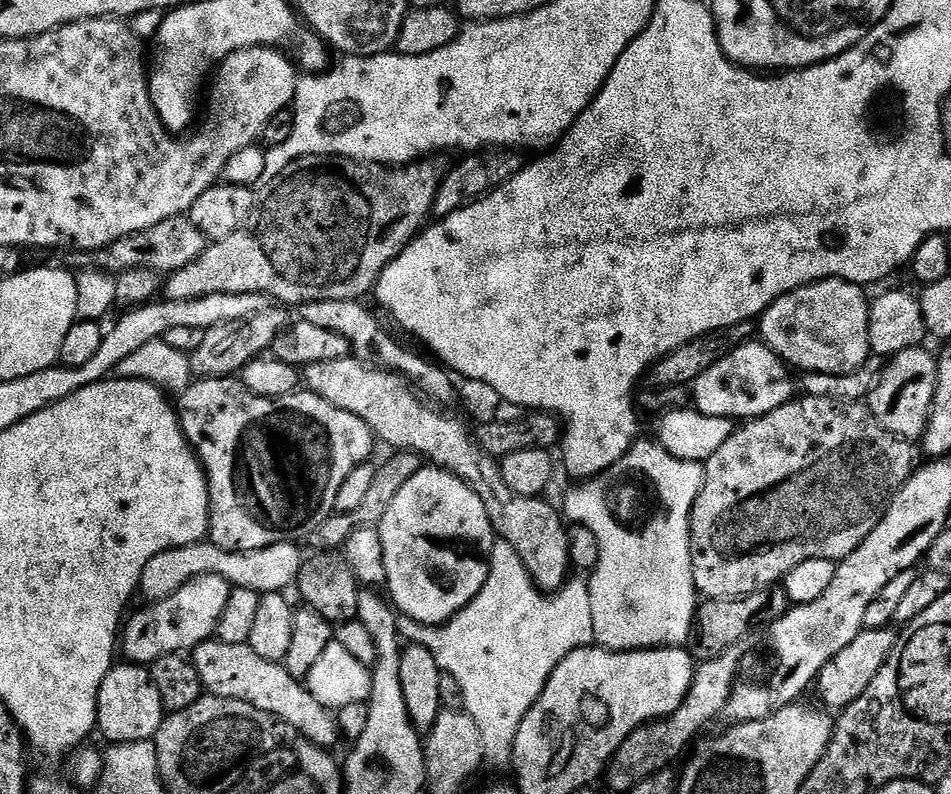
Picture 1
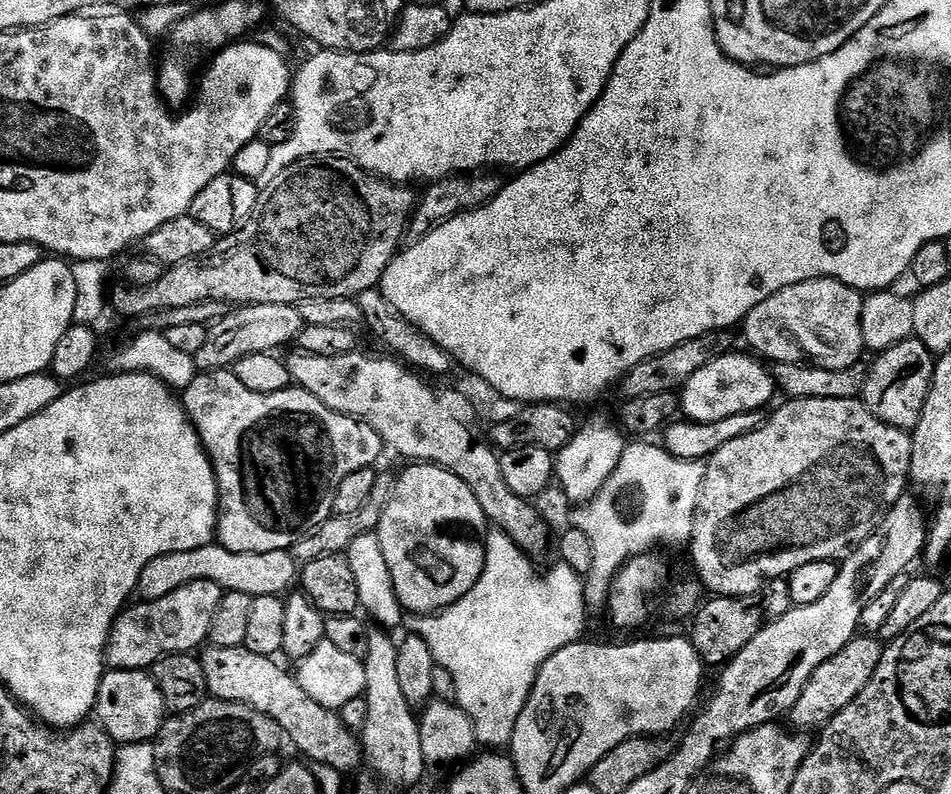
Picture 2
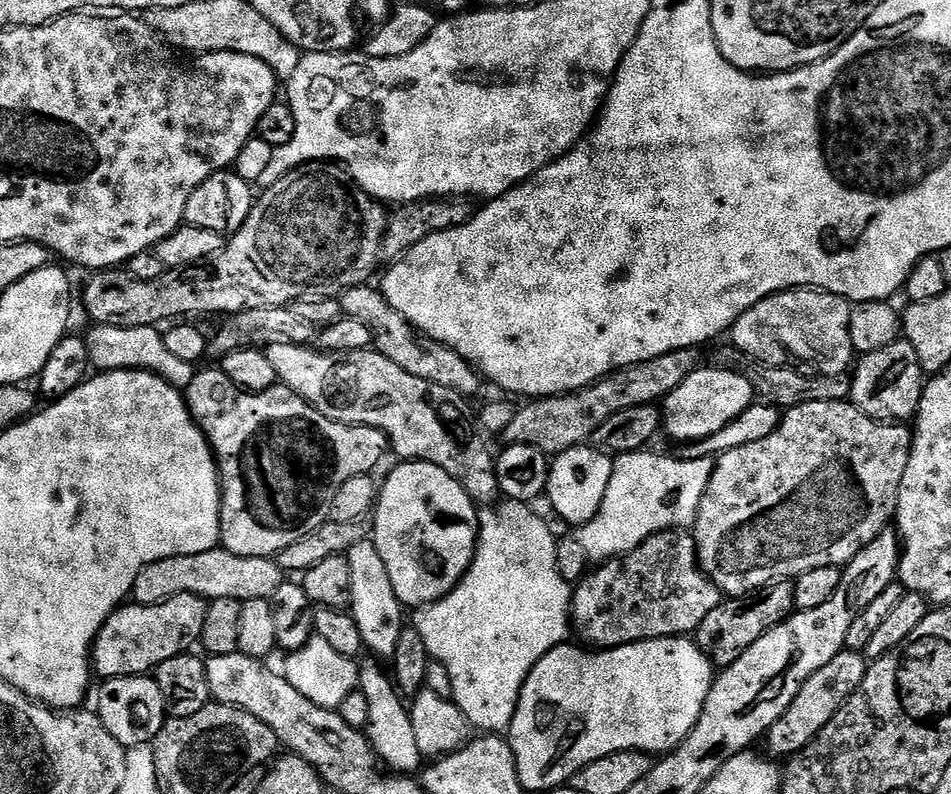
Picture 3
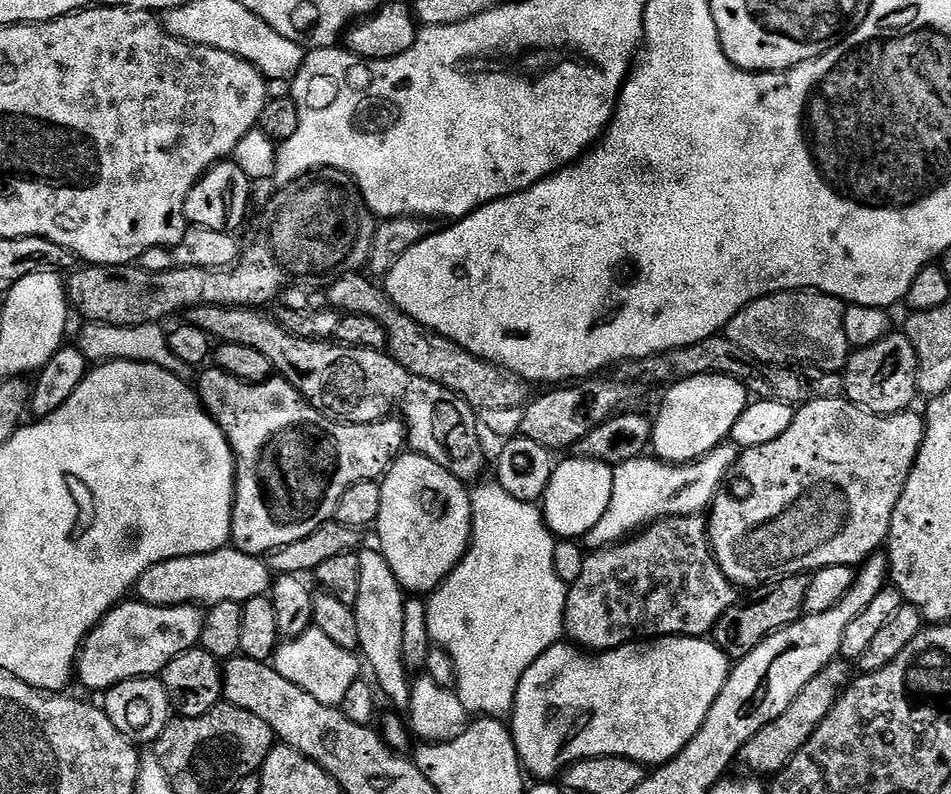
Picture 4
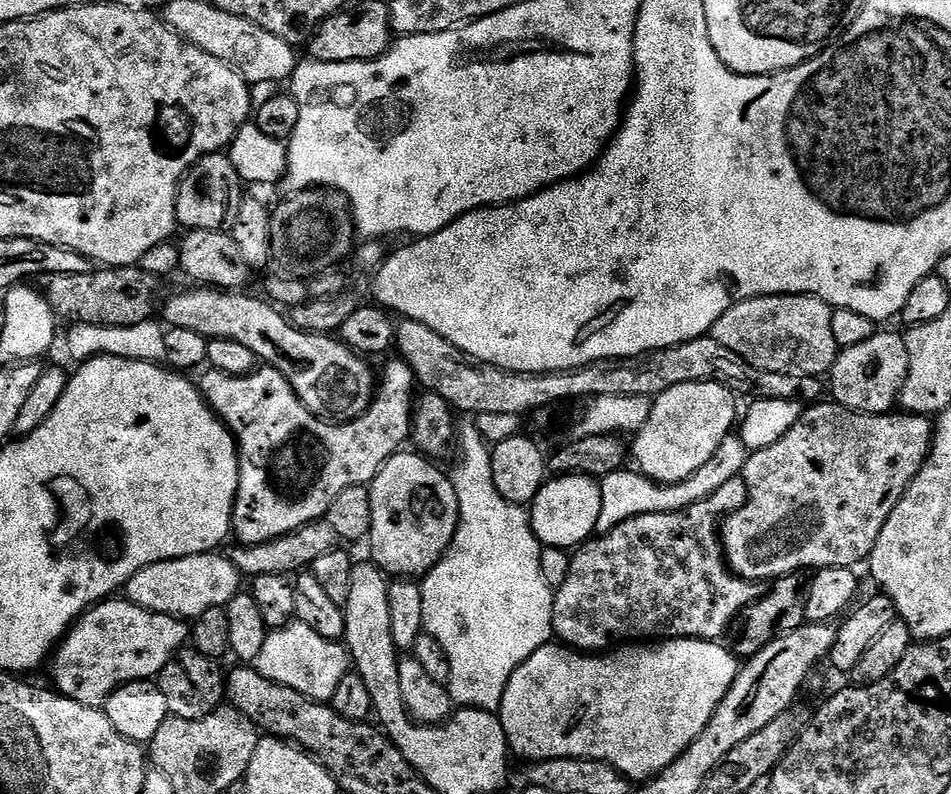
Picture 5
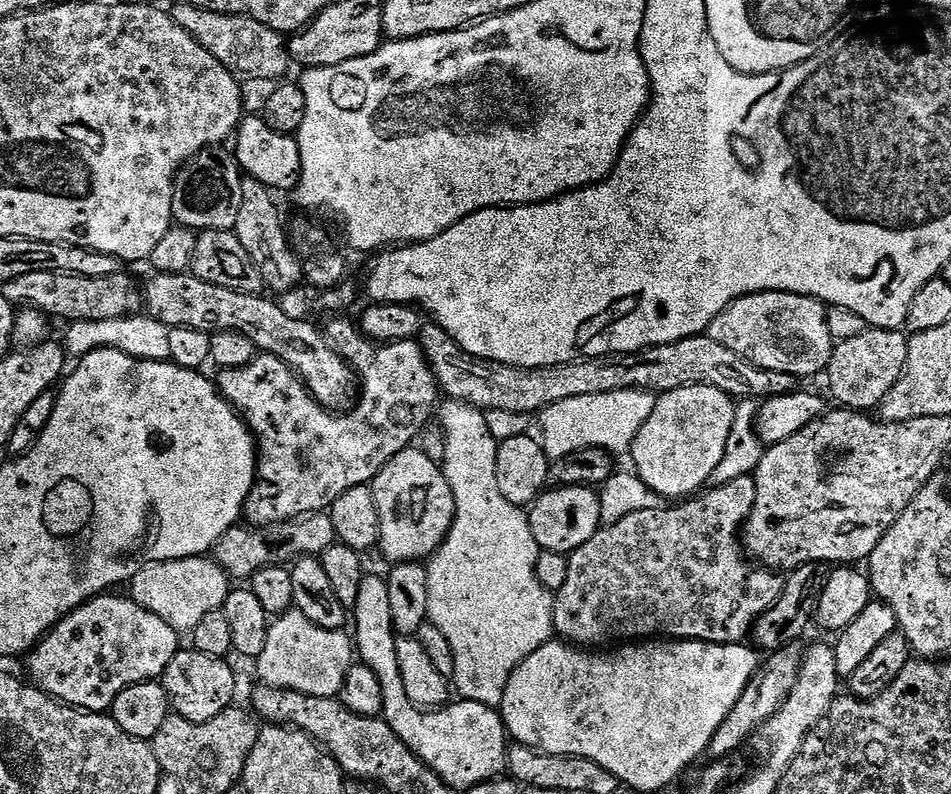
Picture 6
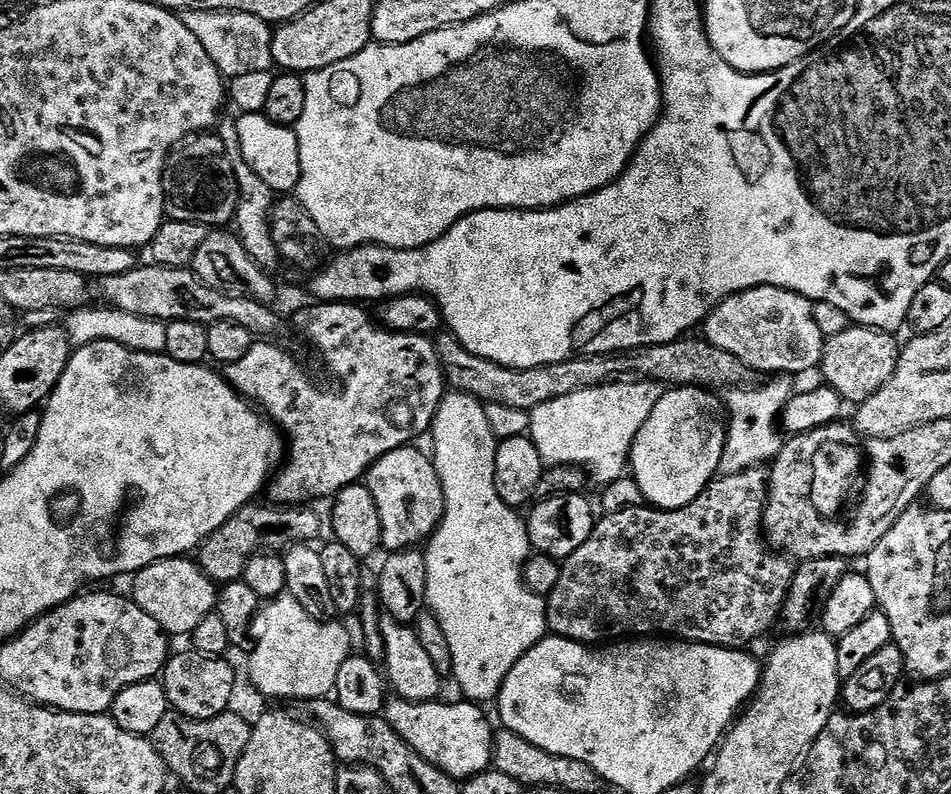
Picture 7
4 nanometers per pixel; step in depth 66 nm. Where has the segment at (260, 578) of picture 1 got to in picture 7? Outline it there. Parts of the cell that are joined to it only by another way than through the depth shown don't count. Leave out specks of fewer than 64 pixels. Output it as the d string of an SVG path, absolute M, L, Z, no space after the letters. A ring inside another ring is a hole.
M188 558L159 560L135 573L131 581L131 599L135 600L142 610L146 610L146 614L150 614L150 618L154 618L154 622L158 622L164 633L172 638L187 637L196 629L198 622L202 622L204 616L213 615L216 607L217 585L190 561Z

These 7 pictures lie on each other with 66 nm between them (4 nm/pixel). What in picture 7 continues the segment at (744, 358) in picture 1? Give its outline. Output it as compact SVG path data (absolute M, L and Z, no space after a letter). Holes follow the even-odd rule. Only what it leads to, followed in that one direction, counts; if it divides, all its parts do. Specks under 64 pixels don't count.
M672 386L661 395L659 402L652 406L650 418L642 422L638 434L632 439L630 453L630 476L641 491L643 499L651 507L663 508L665 512L678 510L702 490L720 471L720 459L726 450L726 416L720 413L720 404L709 389L699 386Z

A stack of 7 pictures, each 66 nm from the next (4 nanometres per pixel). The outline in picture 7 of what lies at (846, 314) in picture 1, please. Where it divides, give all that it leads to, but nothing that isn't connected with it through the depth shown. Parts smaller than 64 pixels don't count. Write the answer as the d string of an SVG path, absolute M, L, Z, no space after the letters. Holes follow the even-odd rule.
M774 286L751 288L745 292L736 292L727 296L723 302L713 308L702 325L703 339L709 344L718 346L718 350L726 350L726 354L734 354L745 366L757 374L788 374L784 372L808 372L817 367L824 353L825 337L818 324L813 320L813 301L807 300L796 292Z

